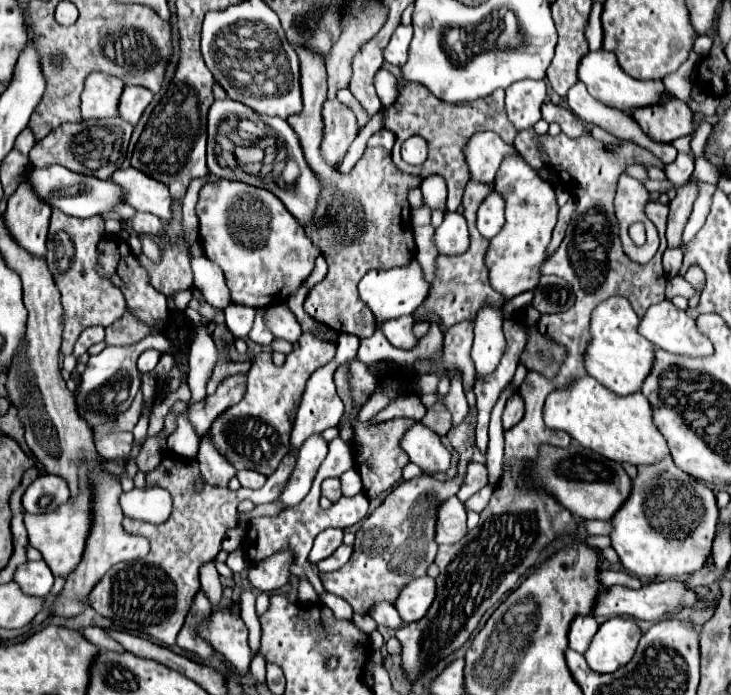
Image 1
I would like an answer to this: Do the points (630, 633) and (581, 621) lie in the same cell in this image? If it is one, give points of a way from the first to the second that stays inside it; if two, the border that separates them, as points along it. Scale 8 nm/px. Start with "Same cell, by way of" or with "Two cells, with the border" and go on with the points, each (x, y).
Two cells, with the border (585, 655), (592, 643), (592, 638), (599, 630), (599, 626)

